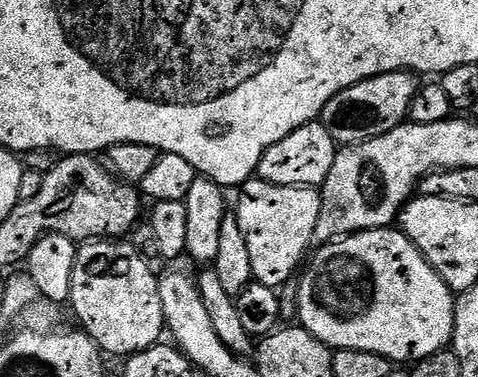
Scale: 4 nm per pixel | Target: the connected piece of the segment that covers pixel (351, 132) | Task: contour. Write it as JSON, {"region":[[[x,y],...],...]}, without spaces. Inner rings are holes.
{"region":[[[407,71],[387,72],[371,80],[363,80],[327,100],[320,121],[341,146],[354,146],[368,138],[383,136],[391,128],[401,125],[409,116],[411,100],[419,89],[418,75]]]}

